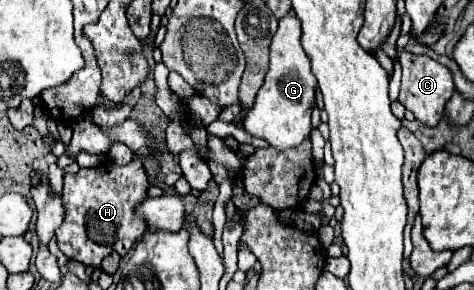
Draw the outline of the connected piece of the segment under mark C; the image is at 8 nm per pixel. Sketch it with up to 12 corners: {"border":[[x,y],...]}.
{"border":[[401,52],[399,102],[437,126],[455,92],[449,68]]}

